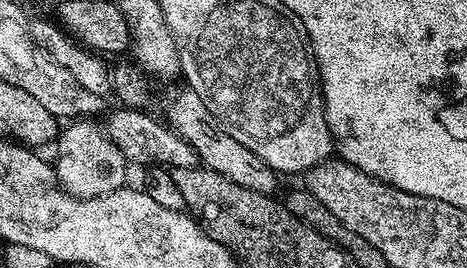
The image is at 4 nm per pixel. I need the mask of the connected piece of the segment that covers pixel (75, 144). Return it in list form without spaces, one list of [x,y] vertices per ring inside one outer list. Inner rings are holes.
[[[90,118],[75,119],[61,129],[60,140],[63,144],[58,148],[58,161],[53,161],[54,173],[58,182],[68,194],[83,200],[96,198],[100,194],[112,194],[120,186],[118,168],[127,167],[126,155],[116,146],[106,133],[105,127]]]

